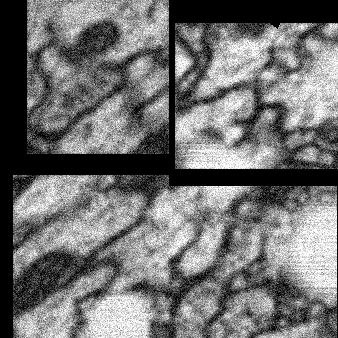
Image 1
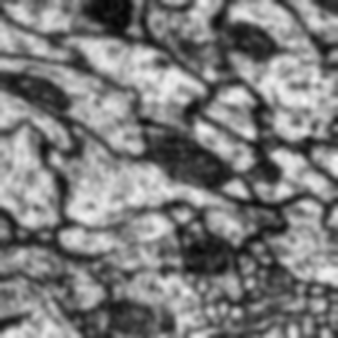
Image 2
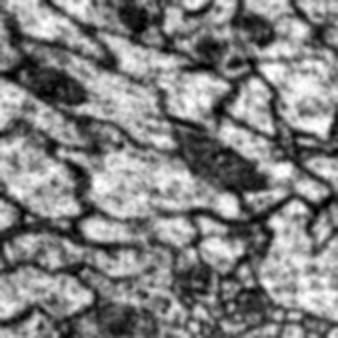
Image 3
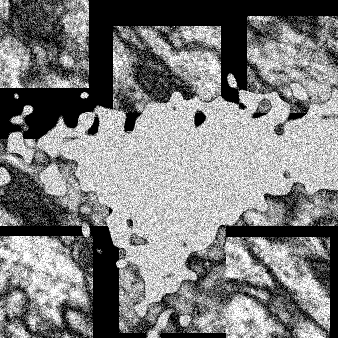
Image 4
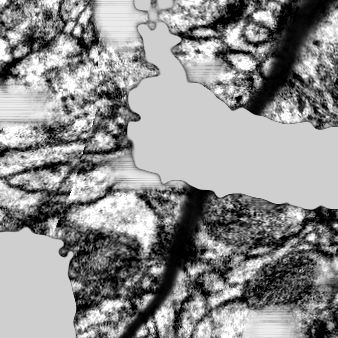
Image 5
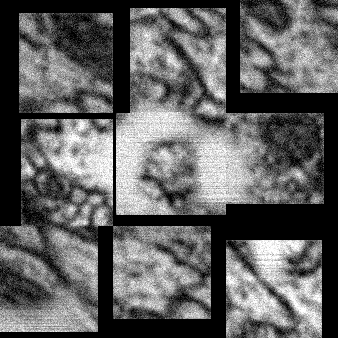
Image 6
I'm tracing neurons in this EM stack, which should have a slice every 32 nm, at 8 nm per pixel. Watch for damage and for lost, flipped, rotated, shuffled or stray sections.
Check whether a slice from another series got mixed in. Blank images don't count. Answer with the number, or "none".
5

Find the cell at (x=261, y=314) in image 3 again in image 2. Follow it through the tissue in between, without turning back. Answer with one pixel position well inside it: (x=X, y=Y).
(x=274, y=282)

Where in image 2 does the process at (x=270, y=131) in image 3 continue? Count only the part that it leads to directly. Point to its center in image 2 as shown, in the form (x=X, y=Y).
(x=233, y=110)

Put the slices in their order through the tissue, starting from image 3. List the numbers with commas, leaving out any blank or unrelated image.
3, 2, 1, 4, 6

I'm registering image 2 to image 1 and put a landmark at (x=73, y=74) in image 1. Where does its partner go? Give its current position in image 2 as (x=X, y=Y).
(x=198, y=27)

